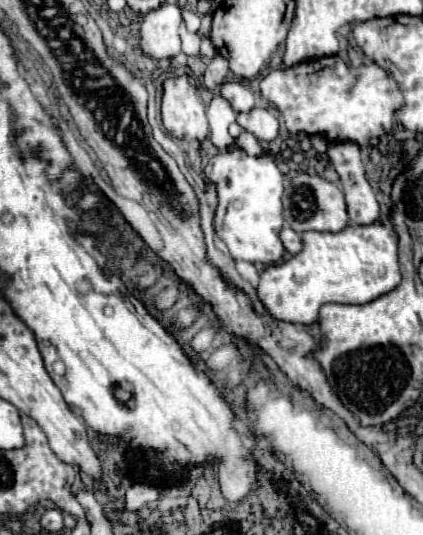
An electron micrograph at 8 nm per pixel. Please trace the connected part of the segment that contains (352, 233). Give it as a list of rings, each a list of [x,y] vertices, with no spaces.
[[[350,225],[338,233],[306,231],[304,249],[288,261],[268,265],[260,273],[258,297],[274,319],[312,325],[318,321],[318,309],[324,303],[368,303],[392,291],[402,275],[398,269],[396,233],[382,225]]]

